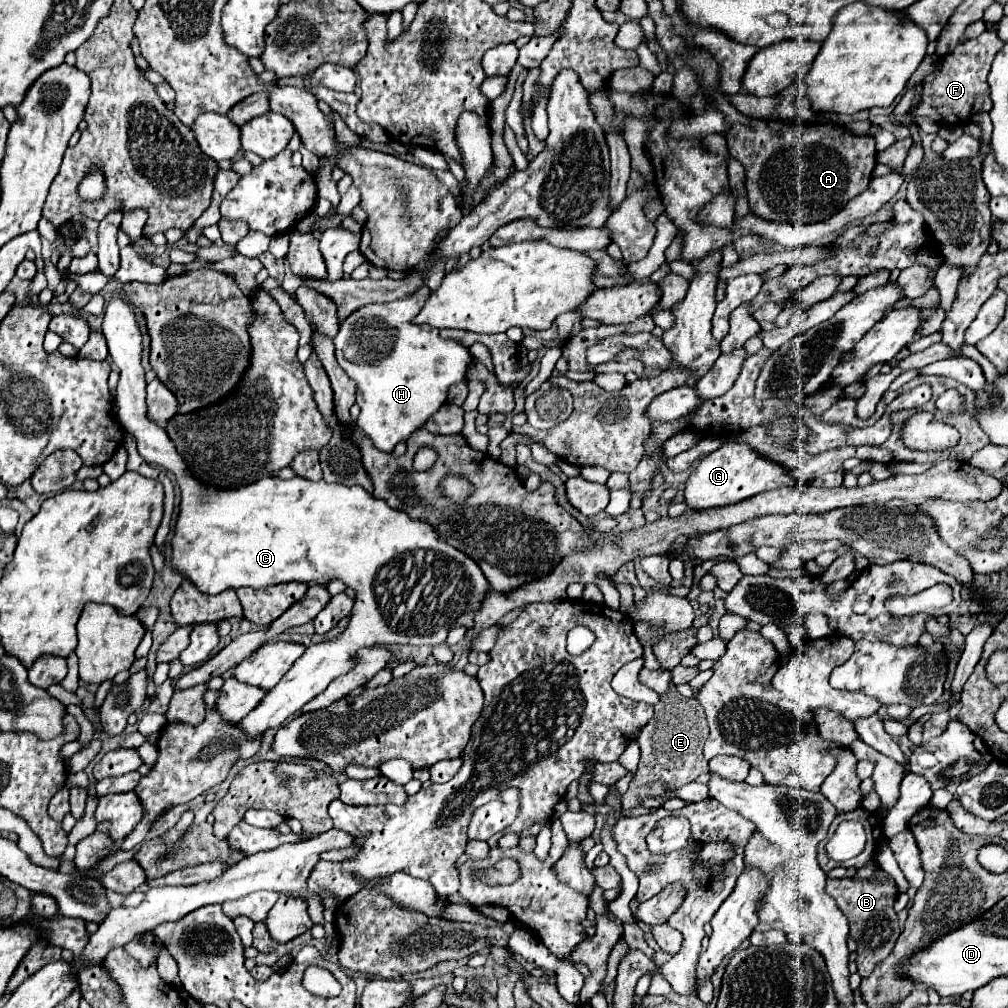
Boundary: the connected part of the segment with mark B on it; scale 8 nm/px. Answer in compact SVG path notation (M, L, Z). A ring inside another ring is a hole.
M827 878L825 886L827 894L831 894L837 900L839 910L849 920L849 936L857 942L857 972L861 978L869 976L873 968L885 960L901 930L897 924L897 914L893 910L893 902L897 898L897 886L893 882L879 882L879 880L859 880L859 878Z

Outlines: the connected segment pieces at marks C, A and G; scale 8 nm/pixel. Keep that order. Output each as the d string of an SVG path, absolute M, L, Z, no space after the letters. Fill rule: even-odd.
M115 294L105 308L103 334L109 346L109 354L121 370L121 378L117 384L117 398L115 398L117 420L129 434L137 438L137 450L143 456L143 460L173 472L181 488L181 512L175 524L175 536L171 540L173 570L179 576L187 578L199 592L211 594L211 596L221 594L227 588L233 588L233 590L243 586L265 588L281 582L327 584L333 578L341 578L349 588L355 588L357 592L355 606L351 610L349 628L333 640L325 640L315 646L309 646L305 654L299 660L295 660L295 664L281 678L281 682L273 690L269 690L265 698L243 720L237 722L237 726L245 732L249 740L255 740L257 736L265 734L271 728L281 728L289 720L289 716L295 716L297 710L301 710L301 706L305 706L309 700L321 694L333 678L345 674L345 670L351 670L353 654L359 648L371 648L375 644L437 646L445 642L447 632L453 626L461 626L461 624L467 628L473 626L475 610L481 604L481 598L485 598L485 590L489 588L489 582L481 574L481 568L477 568L477 564L463 552L441 542L433 532L433 528L429 528L429 524L425 526L425 522L411 520L405 512L393 510L391 506L387 506L387 502L373 498L361 486L327 484L325 480L311 482L295 476L291 480L263 478L249 486L245 484L245 486L237 486L235 490L225 490L197 480L189 472L187 460L177 452L167 432L157 422L147 418L147 404L145 404L147 384L145 384L145 370L141 366L141 352L143 352L141 330L135 320L133 306L127 300L123 300L119 294ZM443 574L447 578L447 584L453 584L453 594L449 594L447 602L443 604L443 598L423 600L421 592L425 584L431 578L443 578ZM413 592L419 592L419 596L411 598Z
M751 120L751 126L735 124L725 134L729 154L739 160L745 168L745 186L747 186L747 200L753 214L771 220L771 222L819 222L825 220L845 202L861 194L873 176L873 168L877 164L877 148L873 136L855 136L843 126L795 126L779 120Z
M729 440L709 456L705 456L697 468L693 468L691 476L685 482L683 502L689 510L709 510L719 506L729 506L743 502L751 496L757 496L765 490L777 490L795 486L797 480L791 474L785 474L781 466L773 466L773 462L765 462L757 458L753 450L745 450L745 446L733 446Z

